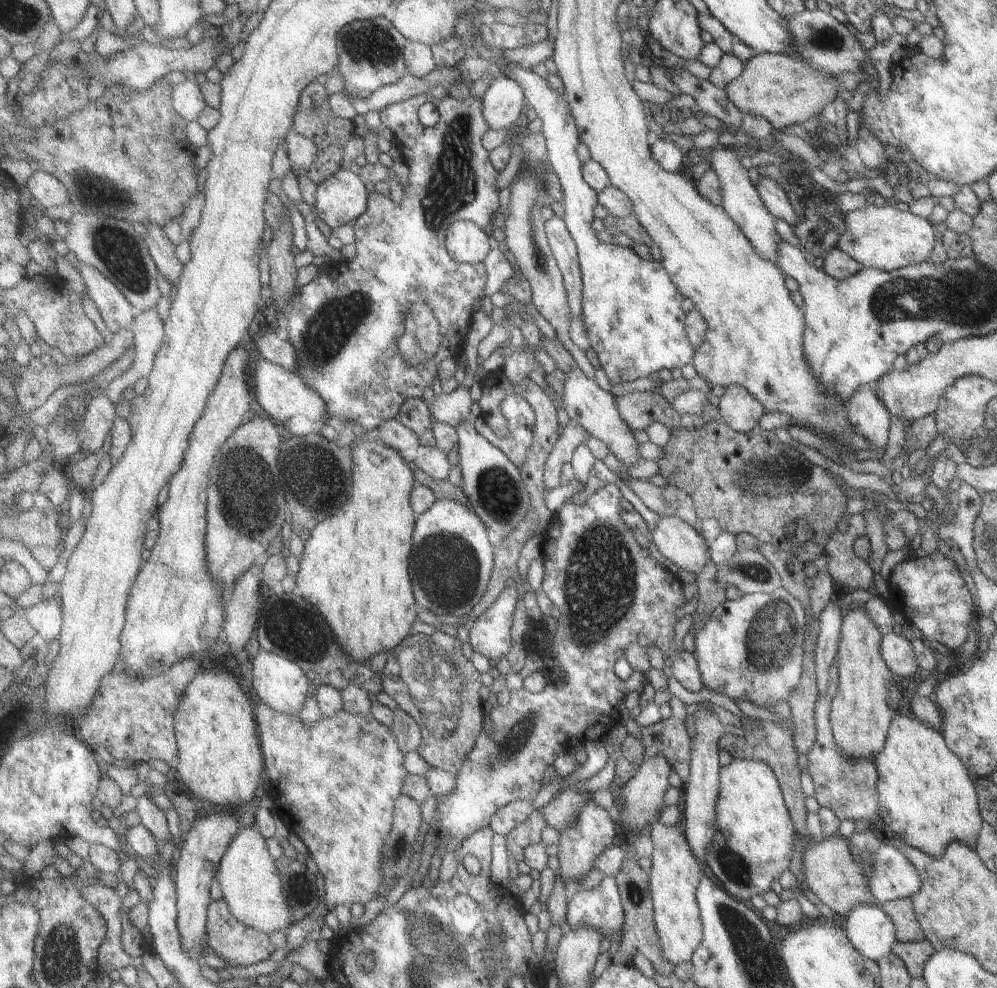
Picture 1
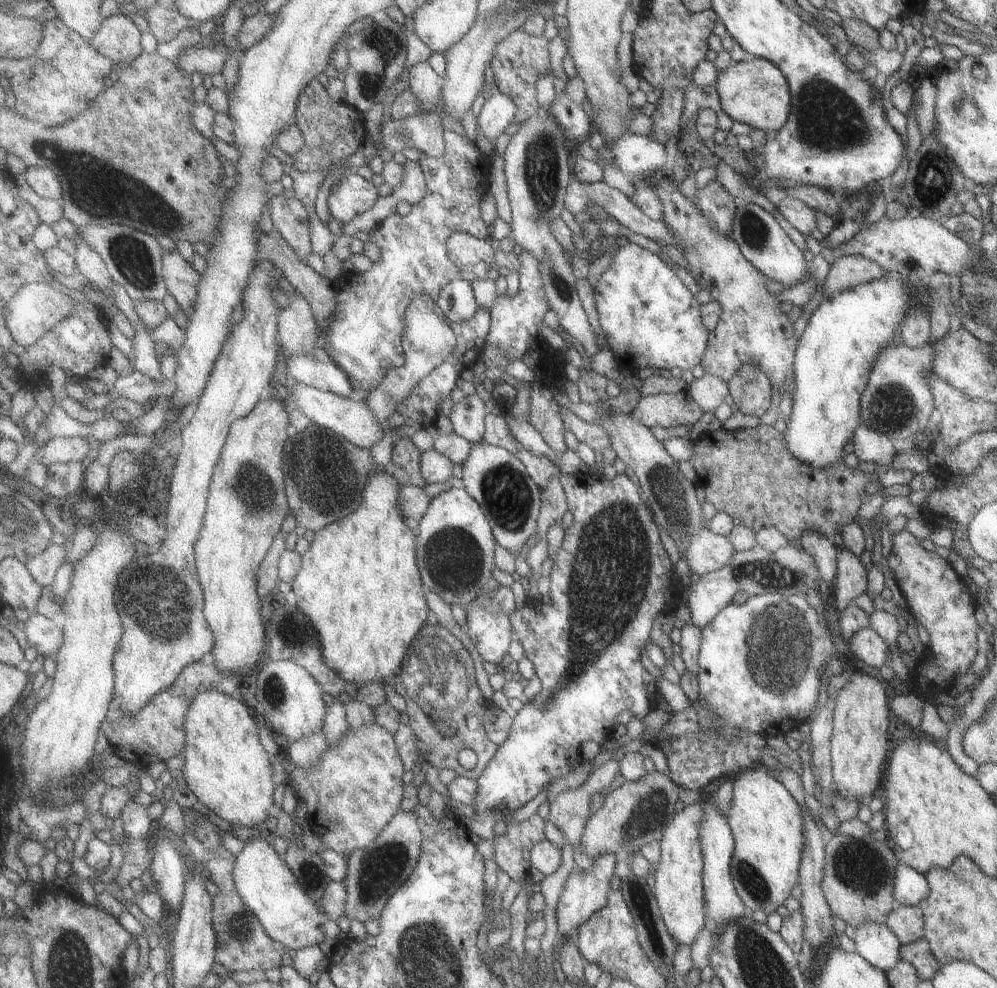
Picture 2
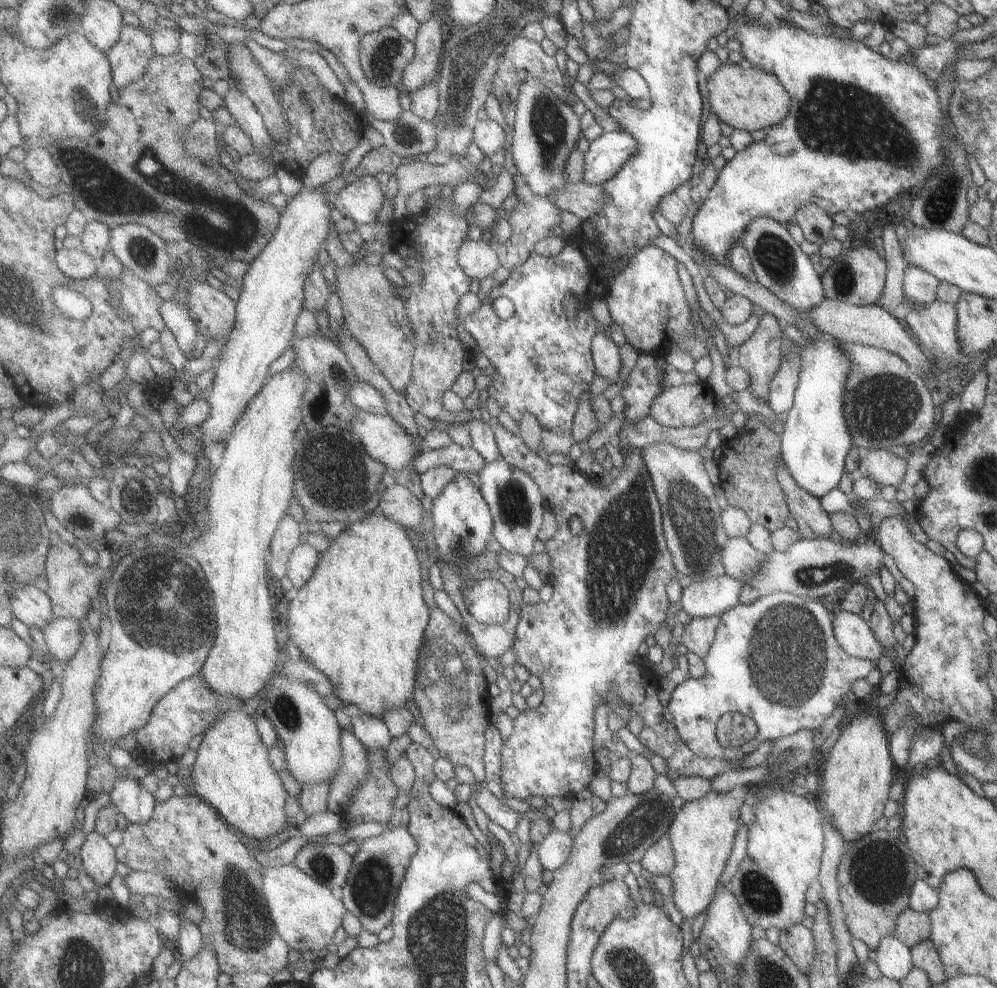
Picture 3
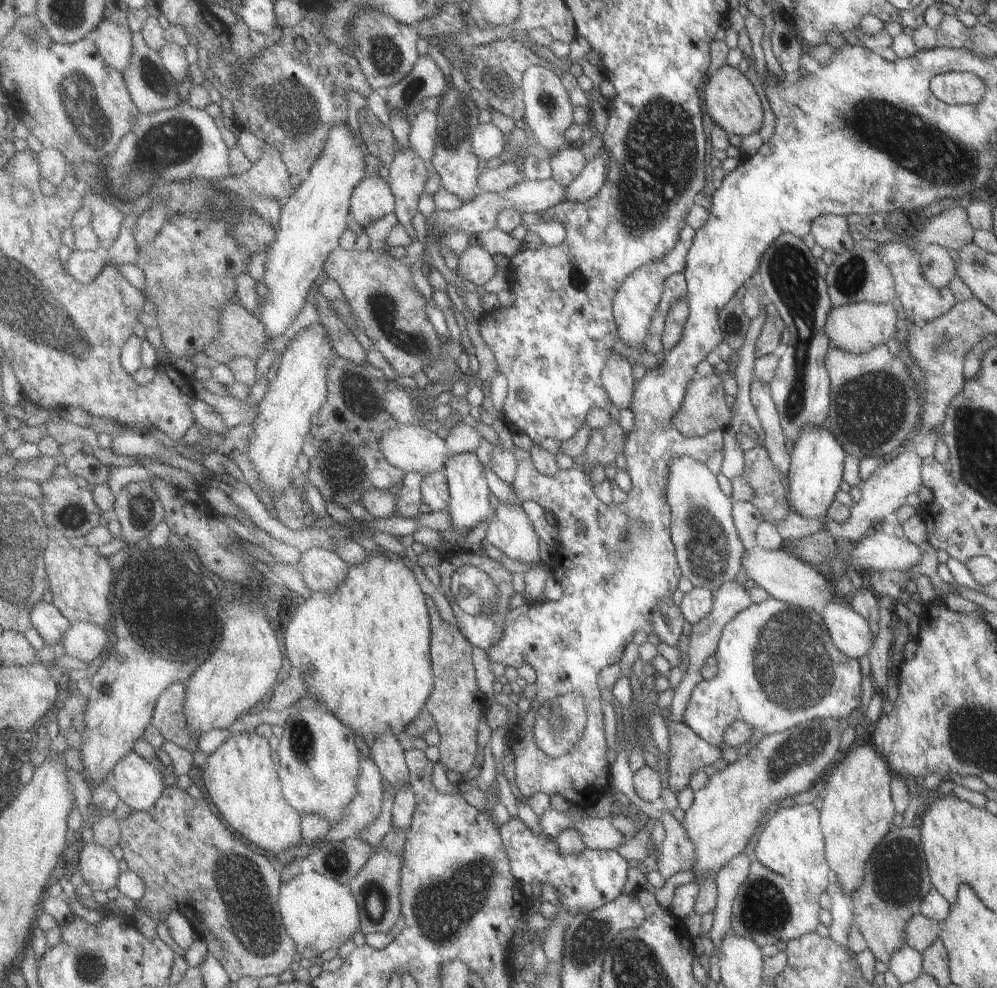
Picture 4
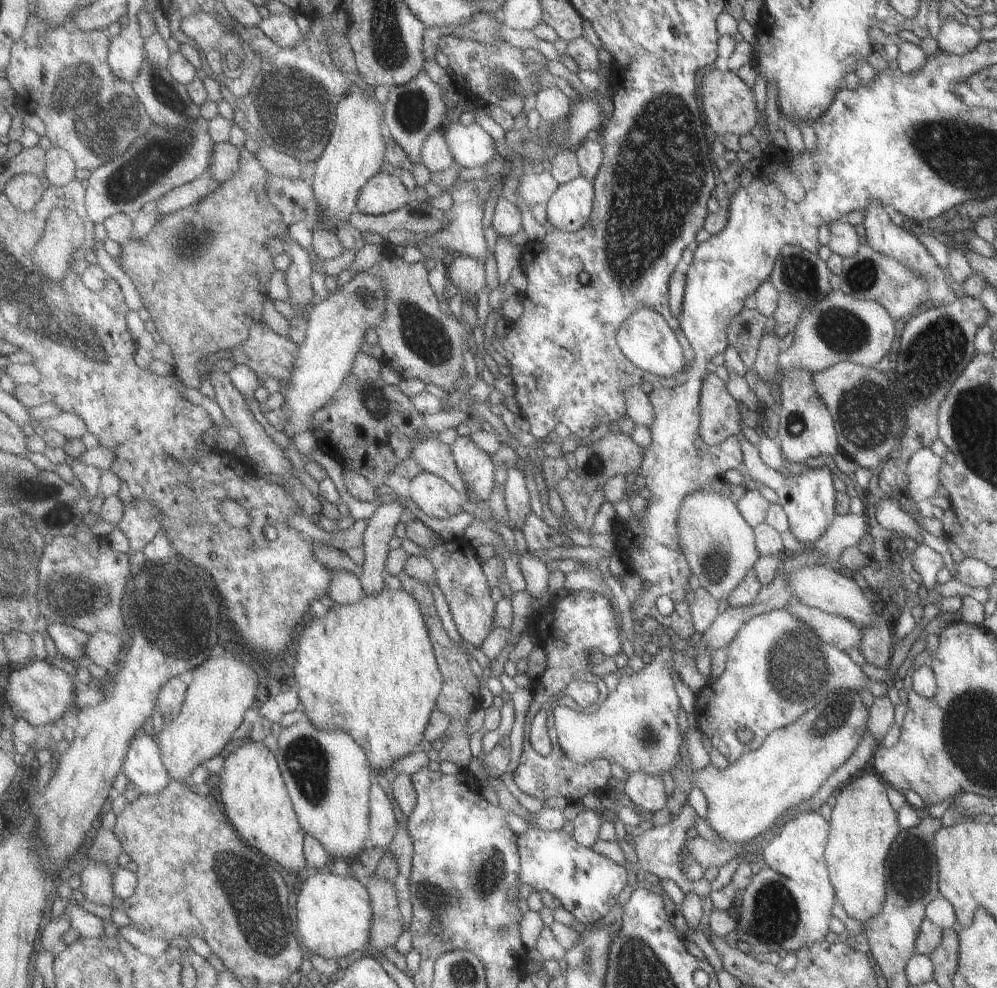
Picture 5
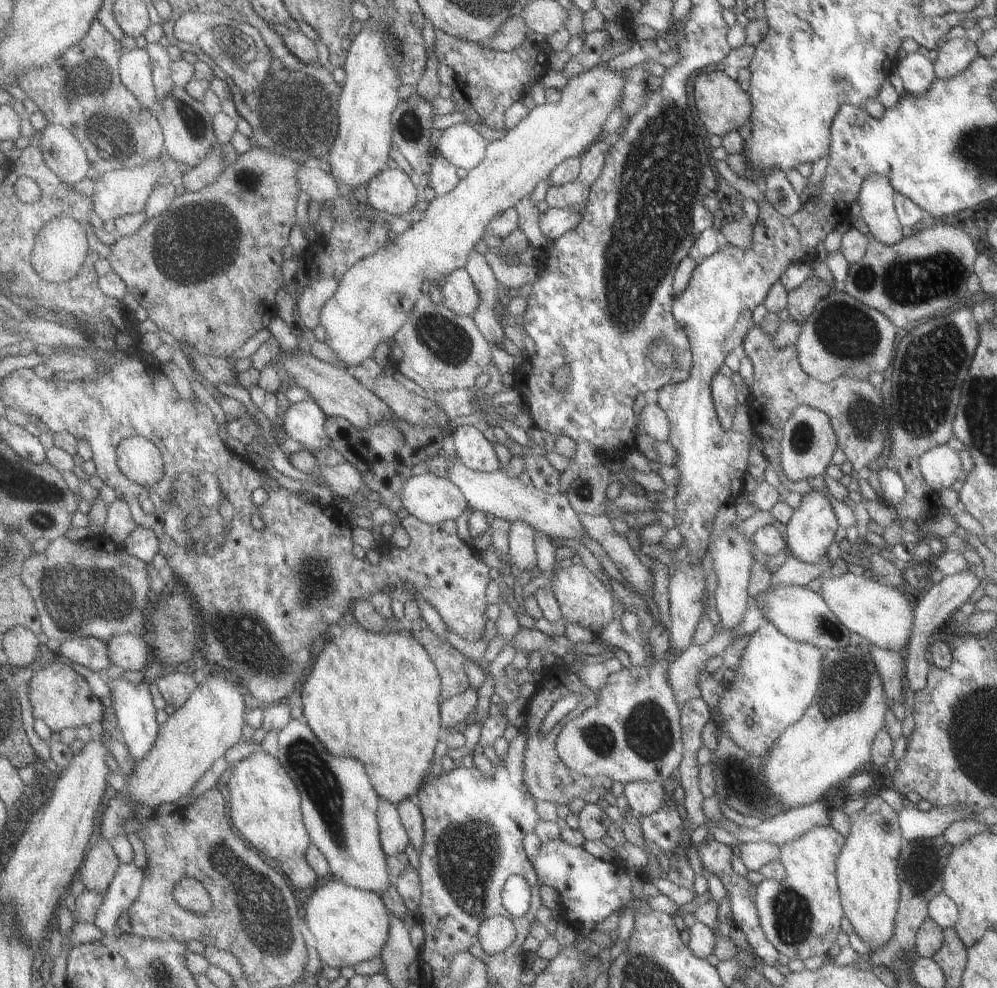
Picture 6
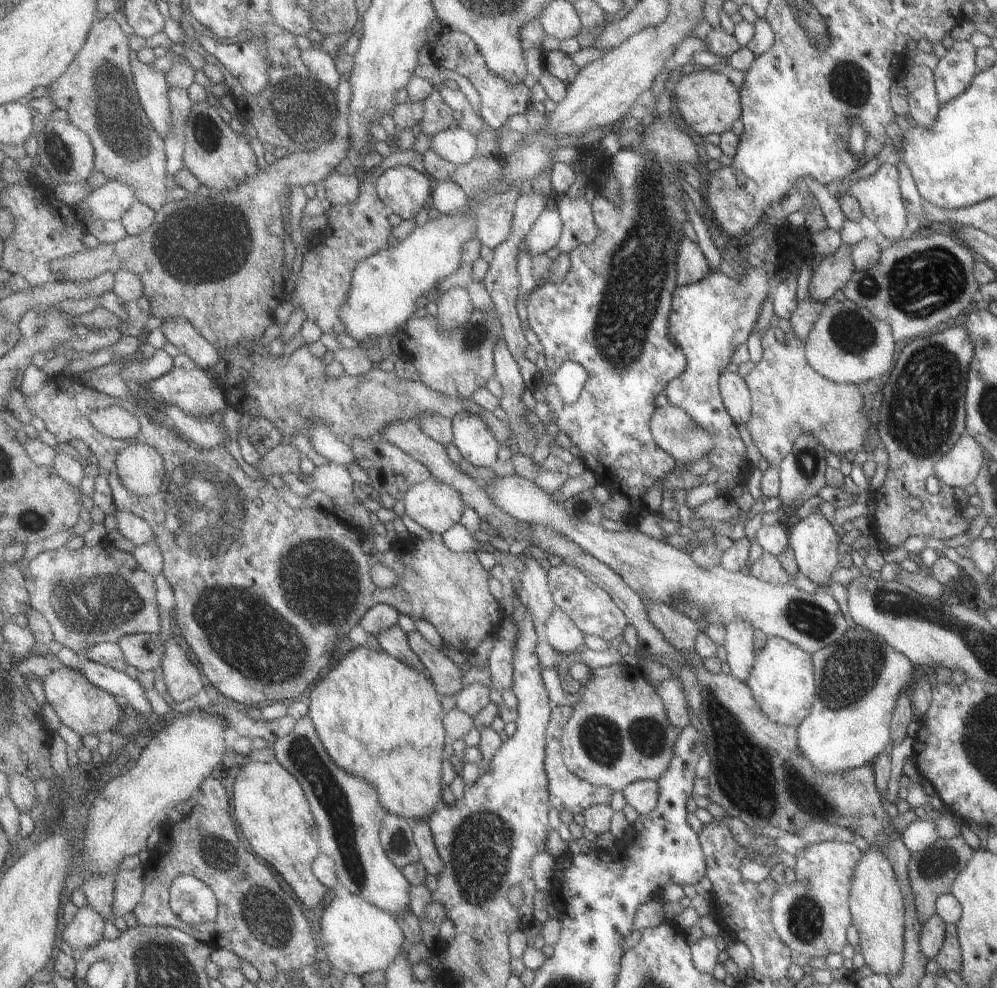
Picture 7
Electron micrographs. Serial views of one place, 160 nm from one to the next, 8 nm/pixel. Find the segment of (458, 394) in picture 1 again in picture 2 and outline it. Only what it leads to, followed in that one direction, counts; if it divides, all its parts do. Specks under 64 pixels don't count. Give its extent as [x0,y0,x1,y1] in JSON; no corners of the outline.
[449,392,488,443]

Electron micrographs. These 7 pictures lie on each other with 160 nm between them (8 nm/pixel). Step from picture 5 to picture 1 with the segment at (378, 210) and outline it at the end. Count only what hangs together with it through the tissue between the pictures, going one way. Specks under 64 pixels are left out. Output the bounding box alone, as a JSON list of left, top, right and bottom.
[313,168,370,228]

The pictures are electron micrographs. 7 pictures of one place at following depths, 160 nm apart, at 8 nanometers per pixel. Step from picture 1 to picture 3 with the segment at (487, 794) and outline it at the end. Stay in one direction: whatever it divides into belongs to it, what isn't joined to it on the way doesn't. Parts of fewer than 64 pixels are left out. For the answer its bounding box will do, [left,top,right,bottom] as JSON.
[486,417,739,805]

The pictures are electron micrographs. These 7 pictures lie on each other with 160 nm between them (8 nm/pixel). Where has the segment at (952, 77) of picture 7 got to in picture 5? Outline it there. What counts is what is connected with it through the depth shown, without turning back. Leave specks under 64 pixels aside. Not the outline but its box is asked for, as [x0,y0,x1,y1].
[935,16,980,55]

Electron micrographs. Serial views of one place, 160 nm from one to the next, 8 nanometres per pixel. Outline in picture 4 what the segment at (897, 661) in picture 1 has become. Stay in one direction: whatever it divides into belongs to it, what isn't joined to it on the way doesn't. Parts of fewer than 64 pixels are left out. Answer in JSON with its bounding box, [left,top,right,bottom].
[820,603,872,659]

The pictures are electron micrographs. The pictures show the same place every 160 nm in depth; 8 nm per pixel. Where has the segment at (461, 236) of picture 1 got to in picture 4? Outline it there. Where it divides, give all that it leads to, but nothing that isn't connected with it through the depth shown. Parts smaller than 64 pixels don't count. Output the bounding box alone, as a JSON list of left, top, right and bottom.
[457,241,495,286]

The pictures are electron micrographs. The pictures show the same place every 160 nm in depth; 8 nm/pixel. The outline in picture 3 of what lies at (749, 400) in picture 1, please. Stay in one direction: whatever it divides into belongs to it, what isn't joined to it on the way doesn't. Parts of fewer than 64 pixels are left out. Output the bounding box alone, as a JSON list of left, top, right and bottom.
[738,313,782,401]

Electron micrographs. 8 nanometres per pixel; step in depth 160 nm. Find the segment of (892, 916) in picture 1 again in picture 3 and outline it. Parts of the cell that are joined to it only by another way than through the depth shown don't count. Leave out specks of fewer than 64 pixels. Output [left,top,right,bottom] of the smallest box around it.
[893,906,930,949]

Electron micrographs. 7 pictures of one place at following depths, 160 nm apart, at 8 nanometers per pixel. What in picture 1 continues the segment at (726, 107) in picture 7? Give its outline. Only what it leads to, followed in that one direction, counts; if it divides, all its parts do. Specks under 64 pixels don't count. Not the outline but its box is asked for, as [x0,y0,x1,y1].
[724,53,839,130]

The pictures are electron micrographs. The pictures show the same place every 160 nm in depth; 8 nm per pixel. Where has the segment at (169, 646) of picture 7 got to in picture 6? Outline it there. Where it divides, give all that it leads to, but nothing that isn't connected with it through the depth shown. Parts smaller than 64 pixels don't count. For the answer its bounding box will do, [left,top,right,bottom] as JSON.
[156,672,199,709]

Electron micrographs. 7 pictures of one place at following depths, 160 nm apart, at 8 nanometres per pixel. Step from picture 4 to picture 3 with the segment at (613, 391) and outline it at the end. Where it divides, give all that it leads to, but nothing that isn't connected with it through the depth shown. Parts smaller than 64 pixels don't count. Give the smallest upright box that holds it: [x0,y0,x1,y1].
[592,333,623,381]

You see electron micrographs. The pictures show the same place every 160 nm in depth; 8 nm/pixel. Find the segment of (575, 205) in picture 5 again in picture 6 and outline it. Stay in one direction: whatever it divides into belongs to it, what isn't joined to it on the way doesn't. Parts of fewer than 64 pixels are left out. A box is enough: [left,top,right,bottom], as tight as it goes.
[540,208,584,241]

